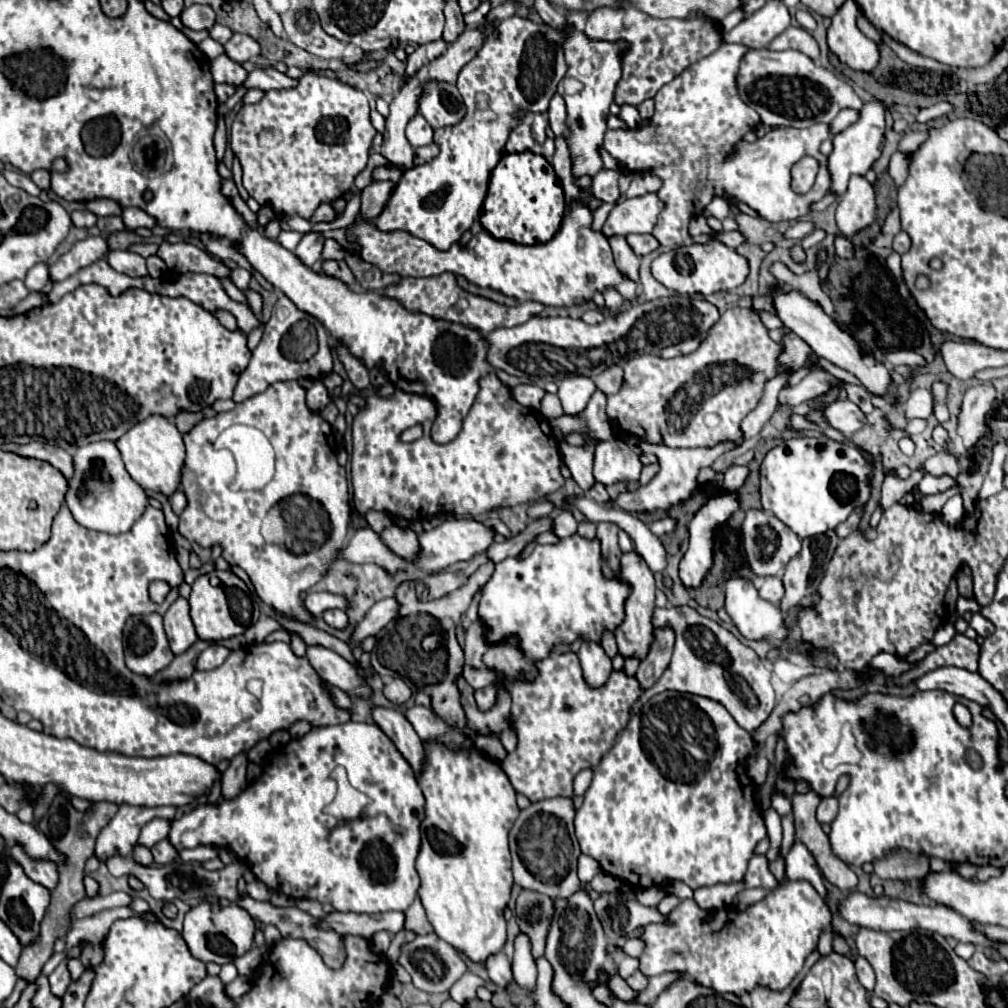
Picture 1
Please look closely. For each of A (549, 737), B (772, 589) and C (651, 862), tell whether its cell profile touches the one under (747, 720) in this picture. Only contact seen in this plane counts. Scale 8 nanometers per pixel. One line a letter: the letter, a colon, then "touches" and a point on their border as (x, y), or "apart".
A: touches (634, 703)
B: apart
C: touches (697, 695)

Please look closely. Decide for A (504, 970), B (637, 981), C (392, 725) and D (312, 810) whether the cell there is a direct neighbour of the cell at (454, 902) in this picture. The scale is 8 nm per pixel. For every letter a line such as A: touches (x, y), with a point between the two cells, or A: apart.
A: touches (492, 953)
B: apart
C: touches (425, 757)
D: touches (419, 833)

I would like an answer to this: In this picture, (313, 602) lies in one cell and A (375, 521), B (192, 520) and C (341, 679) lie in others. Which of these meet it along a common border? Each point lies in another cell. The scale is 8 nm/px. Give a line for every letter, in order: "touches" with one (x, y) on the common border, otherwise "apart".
A: apart
B: touches (305, 604)
C: apart

